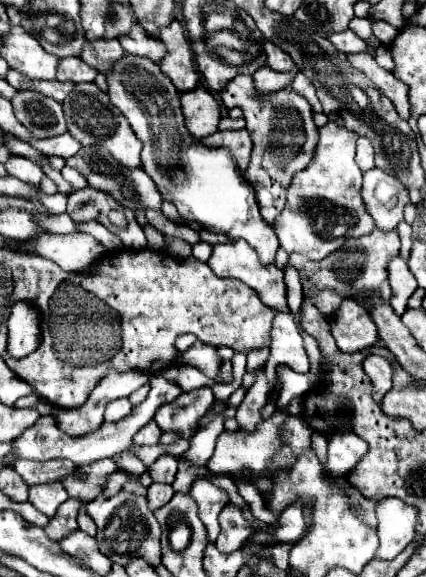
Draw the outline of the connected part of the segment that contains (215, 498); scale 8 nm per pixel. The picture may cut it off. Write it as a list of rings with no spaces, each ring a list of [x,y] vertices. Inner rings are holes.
[[[196,478],[192,482],[190,496],[196,500],[198,518],[204,522],[204,526],[208,530],[210,544],[214,544],[216,538],[218,538],[218,532],[220,532],[220,526],[218,526],[216,518],[218,518],[220,510],[230,502],[230,498],[222,488],[214,486],[210,482],[210,478]]]

